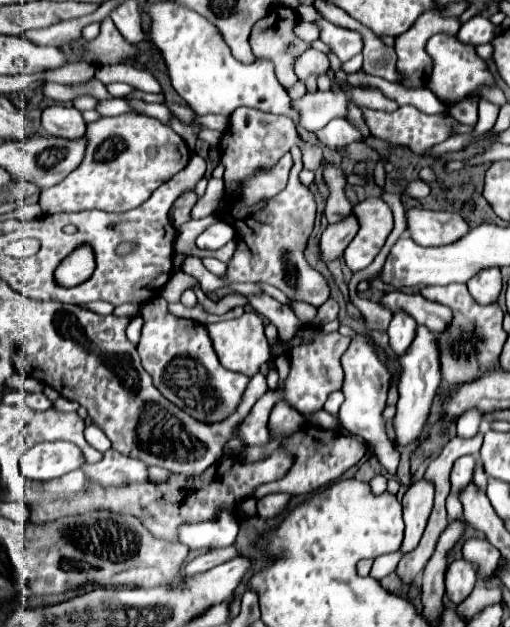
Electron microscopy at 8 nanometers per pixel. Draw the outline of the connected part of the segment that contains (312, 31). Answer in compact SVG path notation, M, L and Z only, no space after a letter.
M299 21L295 33L297 33L301 39L305 39L305 41L317 41L319 35L321 35L321 29L319 29L319 25L315 25L315 23Z

